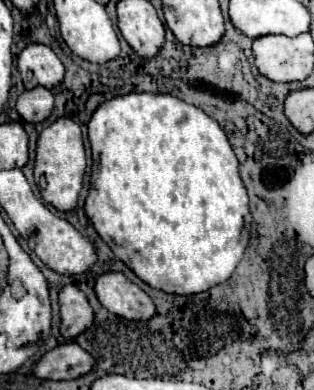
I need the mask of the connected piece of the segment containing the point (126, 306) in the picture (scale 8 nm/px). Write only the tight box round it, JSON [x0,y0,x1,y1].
[94,271,156,321]

